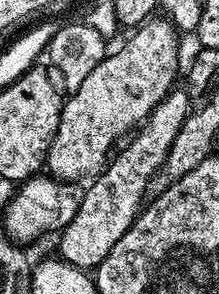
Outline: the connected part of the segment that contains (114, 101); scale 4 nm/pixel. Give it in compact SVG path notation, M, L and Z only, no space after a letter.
M153 17L135 28L131 35L133 36L117 53L107 54L93 73L90 73L82 81L82 85L63 102L60 109L58 129L52 138L46 160L46 171L51 178L65 183L79 184L80 179L88 181L99 175L108 166L110 156L117 144L133 128L143 123L152 109L157 107L165 96L173 90L178 73L178 38L180 38L176 28L165 18Z

